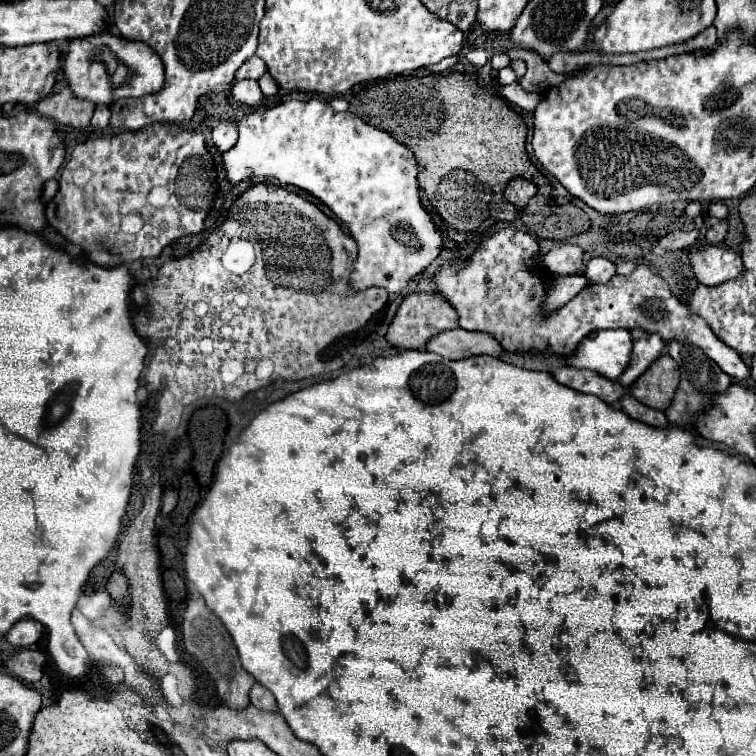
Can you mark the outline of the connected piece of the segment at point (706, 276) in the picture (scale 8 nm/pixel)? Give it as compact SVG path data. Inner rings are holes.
M694 244L688 248L692 276L698 284L716 286L742 272L742 258L736 250L714 246L714 244Z

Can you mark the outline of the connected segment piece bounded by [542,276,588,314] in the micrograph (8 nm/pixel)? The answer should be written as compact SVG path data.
M554 276L550 282L550 290L546 290L544 298L544 312L550 314L558 308L562 308L570 298L574 298L584 286L586 286L584 276Z

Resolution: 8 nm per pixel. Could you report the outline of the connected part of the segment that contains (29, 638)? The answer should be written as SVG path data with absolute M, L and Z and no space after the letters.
M22 618L22 620L18 620L10 628L10 632L6 634L6 640L12 646L26 648L26 646L30 646L30 644L34 644L34 642L40 640L42 630L44 630L44 626L38 620L34 620L34 618Z

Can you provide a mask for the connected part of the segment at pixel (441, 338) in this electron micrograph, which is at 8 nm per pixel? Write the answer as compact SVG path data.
M454 328L450 332L436 334L426 344L428 352L436 352L448 360L462 360L470 356L496 356L502 354L502 346L490 338L490 334L478 334L478 332L466 332L462 328Z

